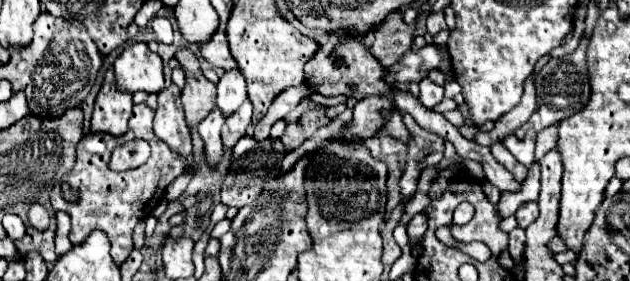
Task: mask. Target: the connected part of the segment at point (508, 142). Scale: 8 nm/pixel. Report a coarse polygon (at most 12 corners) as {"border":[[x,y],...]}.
{"border":[[527,132],[523,140],[505,138],[503,144],[521,164],[535,160],[537,132]]}

